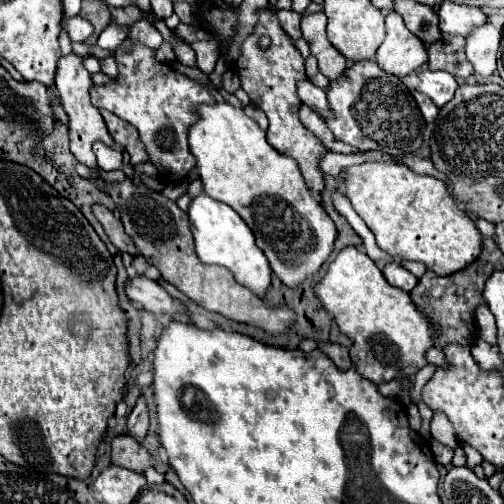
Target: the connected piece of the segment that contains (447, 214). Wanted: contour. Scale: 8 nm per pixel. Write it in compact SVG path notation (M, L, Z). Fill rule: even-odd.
M384 161L354 165L344 173L346 197L374 233L378 247L394 259L422 261L436 275L456 273L478 259L482 235L468 213L456 205L444 181Z

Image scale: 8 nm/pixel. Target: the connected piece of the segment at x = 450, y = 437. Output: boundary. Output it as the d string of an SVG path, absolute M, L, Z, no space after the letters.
M434 413L432 421L430 421L430 433L436 441L440 441L446 447L458 447L458 440L454 432L453 425L448 421L448 417L444 413Z

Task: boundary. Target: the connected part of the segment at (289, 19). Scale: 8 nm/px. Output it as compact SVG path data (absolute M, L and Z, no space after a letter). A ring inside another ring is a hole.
M278 11L278 21L280 27L286 35L292 35L292 39L300 39L300 13L296 11Z

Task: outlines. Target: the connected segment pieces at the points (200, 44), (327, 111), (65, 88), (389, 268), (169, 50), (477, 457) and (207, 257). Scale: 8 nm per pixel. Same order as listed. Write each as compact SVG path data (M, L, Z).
M210 39L210 41L194 41L194 43L190 43L190 47L196 53L198 69L204 71L204 73L212 73L214 67L216 67L216 59L220 55L218 41L216 39Z
M306 79L306 81L300 81L300 85L298 85L298 95L300 95L302 103L306 103L308 107L312 107L314 111L322 113L324 117L334 117L334 113L332 113L332 109L330 109L330 103L328 103L328 99L326 99L324 89L312 85L308 79Z
M70 53L68 57L60 57L58 61L58 71L56 71L56 89L58 89L58 95L62 99L62 107L68 115L68 135L70 135L70 151L74 153L74 157L90 167L90 169L100 169L98 163L96 163L96 155L92 151L92 145L96 141L102 141L104 145L108 147L116 147L114 139L110 137L108 129L106 129L106 123L100 115L100 111L90 103L90 93L88 89L92 87L92 79L90 79L90 73L82 67L82 57L76 55L76 53Z
M392 261L392 263L388 263L388 265L384 267L384 277L388 279L390 285L400 287L400 289L404 289L404 291L412 291L414 285L416 285L416 281L418 281L408 269L404 269L404 267L402 267L400 263L396 263L396 261Z
M163 42L156 52L156 59L164 63L166 63L166 61L169 63L175 62L176 56L172 46L166 42Z
M461 444L461 445L465 445L463 446L463 450L466 454L467 458L466 466L468 468L473 469L476 465L480 465L482 463L483 458L476 449L467 444Z
M206 193L194 197L188 215L190 215L190 227L194 233L198 259L202 263L218 263L230 269L230 273L240 285L248 287L258 297L264 297L264 293L270 287L272 269L268 265L266 255L254 243L254 233L250 233L250 227L244 223L244 219L240 219L240 215L232 207L208 197Z

